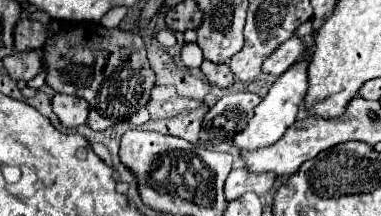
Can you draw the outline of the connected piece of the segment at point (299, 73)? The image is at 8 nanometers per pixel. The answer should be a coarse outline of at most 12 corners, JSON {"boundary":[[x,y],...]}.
{"boundary":[[310,44],[254,108],[236,148],[274,144],[308,92]]}

